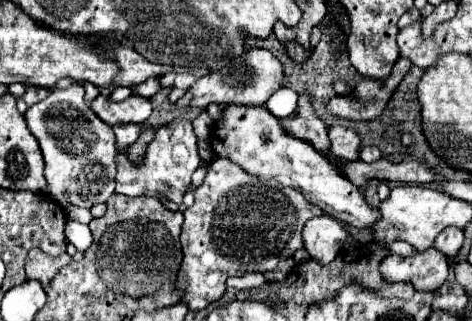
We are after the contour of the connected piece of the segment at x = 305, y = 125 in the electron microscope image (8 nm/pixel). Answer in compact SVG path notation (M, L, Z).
M300 94L298 100L298 116L292 122L280 122L282 130L294 138L300 138L304 142L310 142L318 152L328 156L336 166L344 166L346 160L330 154L330 138L328 138L328 126L314 114L314 108L310 104L308 94Z

